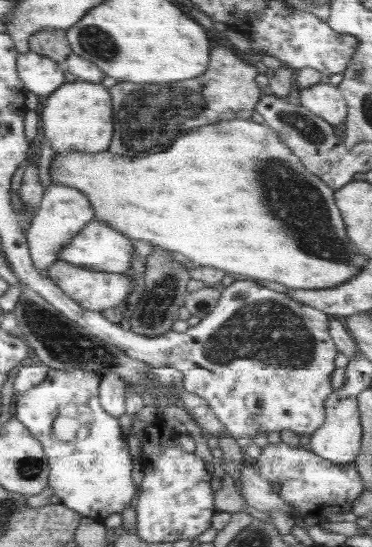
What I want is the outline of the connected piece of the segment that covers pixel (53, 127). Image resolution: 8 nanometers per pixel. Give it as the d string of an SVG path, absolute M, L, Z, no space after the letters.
M81 80L63 83L47 96L40 122L40 137L57 153L107 151L114 131L110 92L102 83Z

